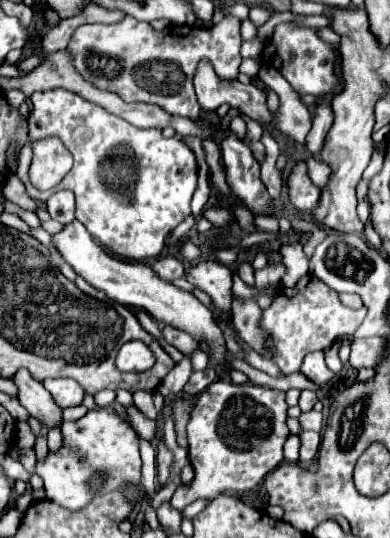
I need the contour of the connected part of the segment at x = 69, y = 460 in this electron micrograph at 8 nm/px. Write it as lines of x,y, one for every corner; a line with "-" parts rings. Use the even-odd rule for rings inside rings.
112,409
88,411
78,421
62,423
62,445
58,451
48,451
42,461
36,461
36,475
42,477
46,497
66,509
84,507
96,494
126,489
130,479
142,481
142,459
140,459
140,437
136,431
-
104,471
106,479
103,484
93,489
89,484
90,475

